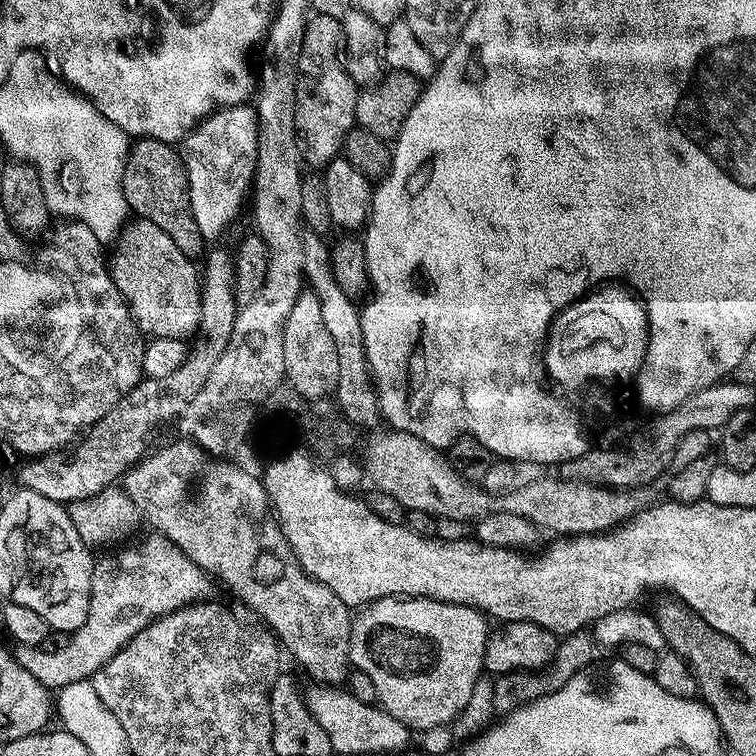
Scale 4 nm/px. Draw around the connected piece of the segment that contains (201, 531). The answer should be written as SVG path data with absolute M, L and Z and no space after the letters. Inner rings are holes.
M176 440L173 444L164 444L158 448L149 451L144 459L128 469L122 477L122 489L141 512L143 523L167 536L205 574L218 576L246 607L253 608L269 624L265 625L282 645L283 651L287 655L289 652L308 671L309 678L316 680L312 682L320 686L343 685L349 679L352 668L350 638L354 623L353 609L342 602L334 590L322 586L322 582L305 574L276 521L263 479L244 468L210 471L204 478L206 488L200 496L200 513L196 516L188 483L195 478L196 471L204 460L203 454L188 440Z

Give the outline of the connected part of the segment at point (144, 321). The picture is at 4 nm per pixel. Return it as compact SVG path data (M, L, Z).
M132 218L117 231L114 243L111 245L112 258L107 261L109 274L113 278L114 286L121 292L121 297L128 306L130 315L140 332L148 338L174 338L184 340L195 333L200 324L200 282L201 273L193 261L166 233L154 226L154 222Z

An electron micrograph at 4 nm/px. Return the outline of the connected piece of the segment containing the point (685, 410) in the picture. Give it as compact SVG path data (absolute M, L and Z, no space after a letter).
M732 382L706 386L706 390L698 390L698 394L690 394L686 402L678 402L678 406L670 410L670 414L665 414L663 419L645 427L637 439L623 450L616 446L596 446L591 451L583 452L578 458L566 461L565 464L559 465L559 479L569 482L587 482L613 490L642 487L646 480L644 470L648 479L658 479L667 470L668 463L677 459L676 451L682 438L686 438L686 434L694 430L702 430L706 433L719 430L735 412L753 407L753 389L749 385L743 382L728 383Z

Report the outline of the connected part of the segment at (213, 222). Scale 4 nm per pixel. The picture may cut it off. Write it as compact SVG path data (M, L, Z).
M248 102L217 107L184 137L182 155L188 175L190 206L205 241L212 242L231 226L244 195L247 197L253 187L258 150L257 111Z

